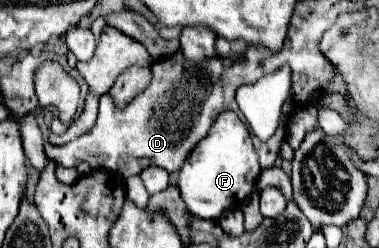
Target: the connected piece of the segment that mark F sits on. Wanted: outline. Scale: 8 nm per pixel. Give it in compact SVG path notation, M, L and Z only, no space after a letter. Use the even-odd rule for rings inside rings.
M223 112L223 116L219 116L219 120L213 124L213 134L207 134L185 160L177 186L193 216L219 220L225 210L237 206L255 190L259 172L261 166L247 126L235 112ZM215 136L219 136L219 146L215 144Z

